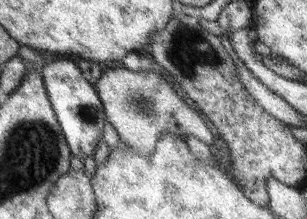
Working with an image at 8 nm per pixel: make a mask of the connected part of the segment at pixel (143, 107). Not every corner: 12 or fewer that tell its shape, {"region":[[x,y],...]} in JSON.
{"region":[[116,68],[94,89],[120,141],[145,157],[161,136],[211,129],[163,76]]}

